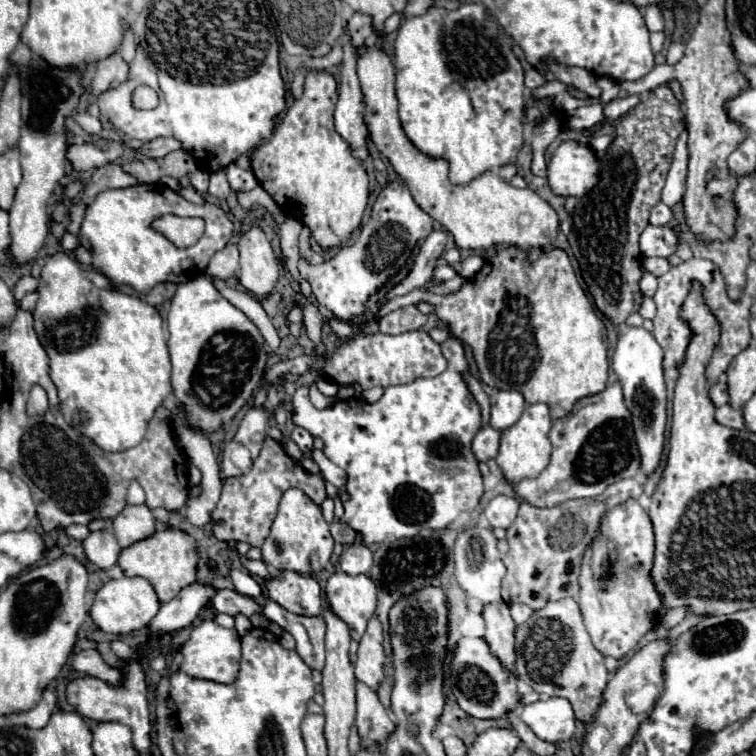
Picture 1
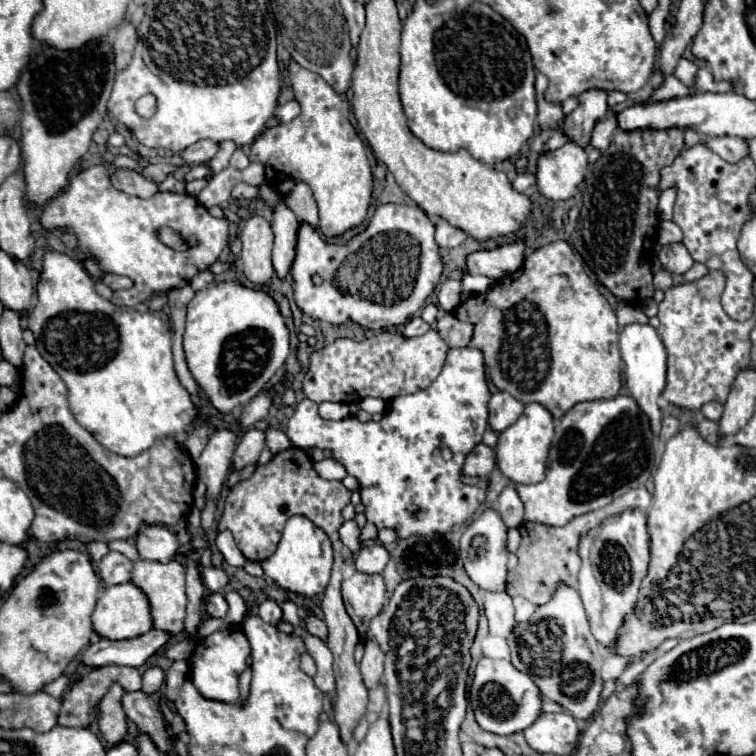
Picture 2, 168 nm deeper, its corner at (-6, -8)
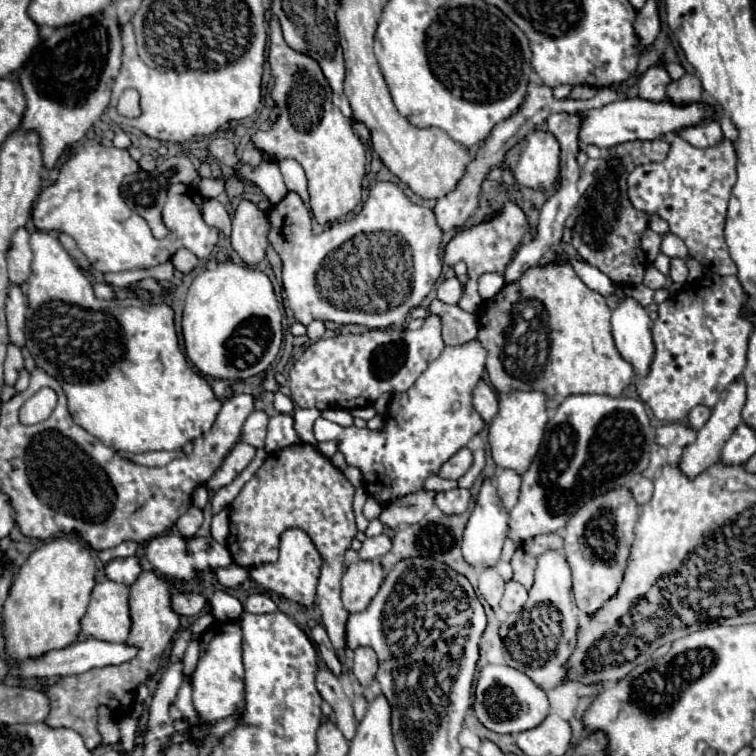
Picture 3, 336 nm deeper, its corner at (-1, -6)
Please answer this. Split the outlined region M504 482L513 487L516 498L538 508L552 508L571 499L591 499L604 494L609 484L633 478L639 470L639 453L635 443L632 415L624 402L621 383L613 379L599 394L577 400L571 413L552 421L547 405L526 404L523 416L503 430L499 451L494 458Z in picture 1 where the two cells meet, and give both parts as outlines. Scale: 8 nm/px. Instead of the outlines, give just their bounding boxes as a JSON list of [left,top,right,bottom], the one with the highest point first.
[[512,379,639,508],[494,403,552,487]]

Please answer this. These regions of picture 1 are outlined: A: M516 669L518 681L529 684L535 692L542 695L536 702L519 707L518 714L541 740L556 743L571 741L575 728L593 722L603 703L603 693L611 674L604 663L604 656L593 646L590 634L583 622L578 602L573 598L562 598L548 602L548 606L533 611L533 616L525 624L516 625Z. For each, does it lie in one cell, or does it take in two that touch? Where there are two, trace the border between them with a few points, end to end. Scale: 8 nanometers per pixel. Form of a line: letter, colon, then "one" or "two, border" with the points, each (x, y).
A: two, border (542, 696), (564, 697), (570, 703), (579, 724)

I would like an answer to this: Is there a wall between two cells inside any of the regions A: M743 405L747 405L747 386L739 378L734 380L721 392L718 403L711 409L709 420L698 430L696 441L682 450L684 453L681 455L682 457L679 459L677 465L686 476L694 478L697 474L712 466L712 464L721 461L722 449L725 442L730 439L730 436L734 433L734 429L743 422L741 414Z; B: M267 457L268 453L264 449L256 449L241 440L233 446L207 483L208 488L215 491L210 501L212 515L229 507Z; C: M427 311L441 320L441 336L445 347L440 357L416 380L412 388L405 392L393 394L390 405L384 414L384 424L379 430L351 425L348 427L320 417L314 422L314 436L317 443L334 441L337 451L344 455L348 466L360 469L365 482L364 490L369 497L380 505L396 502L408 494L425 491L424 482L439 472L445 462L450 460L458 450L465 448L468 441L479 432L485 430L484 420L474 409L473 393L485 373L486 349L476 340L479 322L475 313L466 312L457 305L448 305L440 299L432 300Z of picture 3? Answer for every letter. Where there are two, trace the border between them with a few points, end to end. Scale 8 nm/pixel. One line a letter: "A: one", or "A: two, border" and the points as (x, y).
A: one
B: two, border (257, 449), (253, 458), (243, 469), (226, 485), (215, 491)
C: two, border (475, 339), (470, 339), (458, 345), (445, 345)

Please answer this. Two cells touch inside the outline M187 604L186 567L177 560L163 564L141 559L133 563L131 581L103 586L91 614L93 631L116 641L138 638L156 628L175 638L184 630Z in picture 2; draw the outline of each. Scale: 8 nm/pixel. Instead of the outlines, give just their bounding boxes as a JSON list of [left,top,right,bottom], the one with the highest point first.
[[131,560,186,638],[91,581,152,640]]

